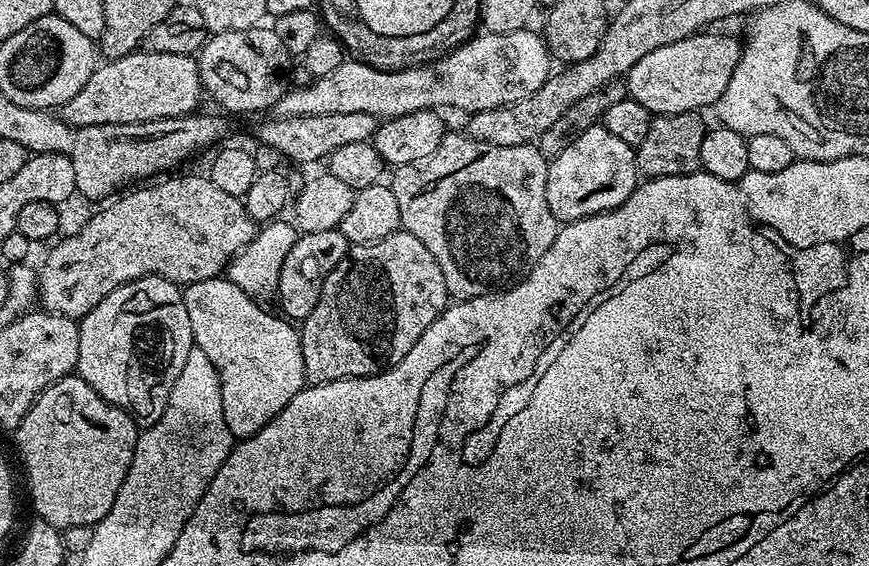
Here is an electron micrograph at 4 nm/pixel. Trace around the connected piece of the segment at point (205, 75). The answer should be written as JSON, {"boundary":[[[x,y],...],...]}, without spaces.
{"boundary":[[[257,26],[246,30],[230,30],[209,35],[203,48],[198,53],[200,79],[203,87],[228,112],[260,112],[263,108],[271,109],[286,91],[284,71],[288,68],[290,57],[282,38],[271,27]]]}

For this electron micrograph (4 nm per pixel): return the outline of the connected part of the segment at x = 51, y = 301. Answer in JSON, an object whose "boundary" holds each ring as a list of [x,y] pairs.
{"boundary":[[[180,174],[133,187],[129,196],[121,195],[116,198],[121,200],[113,199],[109,208],[94,213],[73,236],[65,240],[57,239],[51,245],[53,248],[49,250],[44,265],[38,268],[39,307],[46,312],[83,318],[90,310],[94,310],[94,306],[98,306],[98,302],[102,302],[102,298],[106,298],[106,294],[143,276],[161,276],[181,286],[219,277],[227,269],[228,263],[256,237],[257,221],[250,218],[241,197],[226,194],[226,190],[214,186],[207,175],[176,175]]]}

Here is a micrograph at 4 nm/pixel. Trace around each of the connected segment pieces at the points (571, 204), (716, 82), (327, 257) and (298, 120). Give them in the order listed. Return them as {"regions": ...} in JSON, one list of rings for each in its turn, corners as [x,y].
{"regions":[[[[603,123],[590,126],[586,134],[578,134],[562,154],[551,157],[546,178],[546,202],[557,222],[581,220],[599,212],[622,206],[638,187],[636,149],[610,134]]],[[[705,30],[685,40],[670,42],[670,46],[658,46],[658,50],[650,50],[646,58],[634,62],[626,77],[629,97],[658,116],[711,109],[722,98],[742,51],[741,41],[714,33]]],[[[339,228],[317,230],[315,234],[300,232],[294,246],[290,246],[290,254],[286,254],[286,262],[282,262],[282,274],[278,274],[278,286],[275,299],[280,300],[279,311],[292,322],[303,322],[318,306],[318,298],[322,294],[322,286],[330,274],[342,262],[350,245]]],[[[306,114],[305,116],[277,116],[272,120],[264,120],[256,128],[256,140],[266,146],[274,146],[281,157],[293,160],[296,164],[316,164],[327,161],[330,153],[338,150],[338,146],[346,146],[350,142],[369,142],[376,133],[377,117],[370,114]]]]}

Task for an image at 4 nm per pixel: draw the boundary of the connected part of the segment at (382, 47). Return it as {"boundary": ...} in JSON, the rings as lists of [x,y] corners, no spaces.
{"boundary":[[[452,8],[448,12],[448,16],[442,18],[442,22],[438,22],[438,26],[434,26],[422,34],[410,34],[409,36],[374,34],[374,30],[370,30],[370,26],[366,26],[366,30],[364,30],[364,24],[350,28],[350,22],[344,22],[343,13],[331,10],[325,11],[325,13],[323,13],[322,20],[327,31],[335,36],[355,59],[362,64],[369,64],[373,68],[378,67],[380,58],[426,58],[426,64],[431,64],[433,60],[440,59],[452,49],[459,48],[460,38],[466,32],[474,32],[473,28],[460,28],[460,16],[456,16],[456,11]]]}

